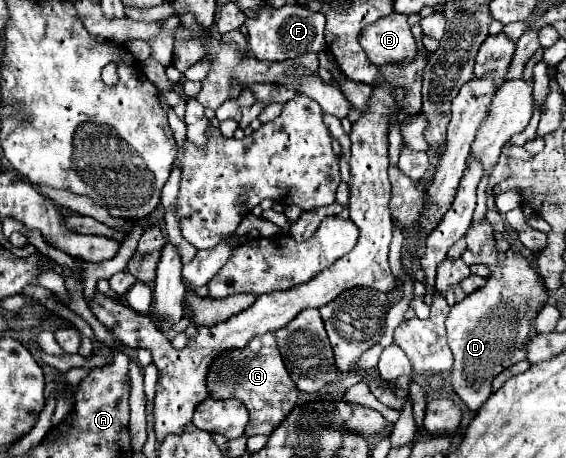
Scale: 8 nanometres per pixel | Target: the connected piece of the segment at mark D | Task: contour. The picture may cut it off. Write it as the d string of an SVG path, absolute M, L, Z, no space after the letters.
M489 238L479 254L465 250L461 259L467 265L485 264L489 268L487 282L457 302L447 316L449 348L455 356L451 384L459 398L475 412L491 396L491 378L501 370L527 360L527 350L523 350L533 338L535 318L547 302L547 288L537 268L529 258L515 252L497 252L495 238Z

